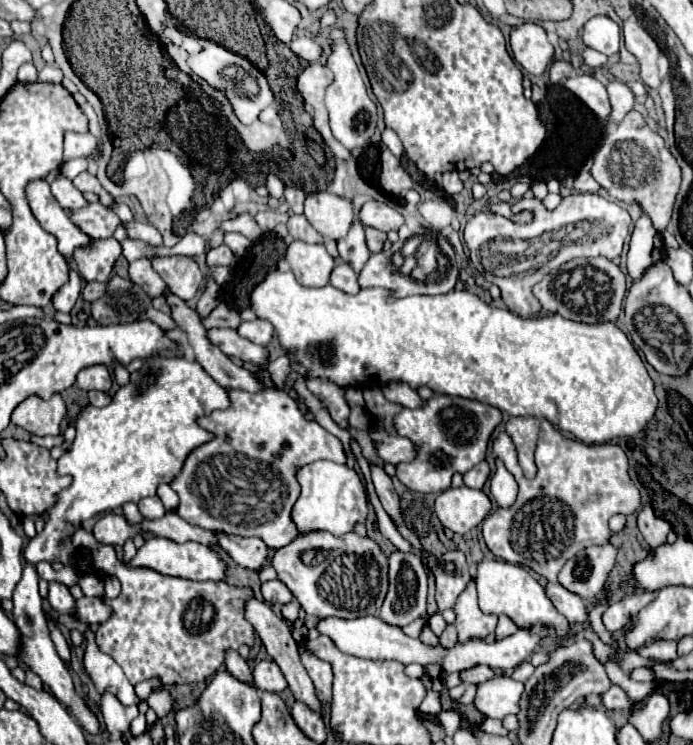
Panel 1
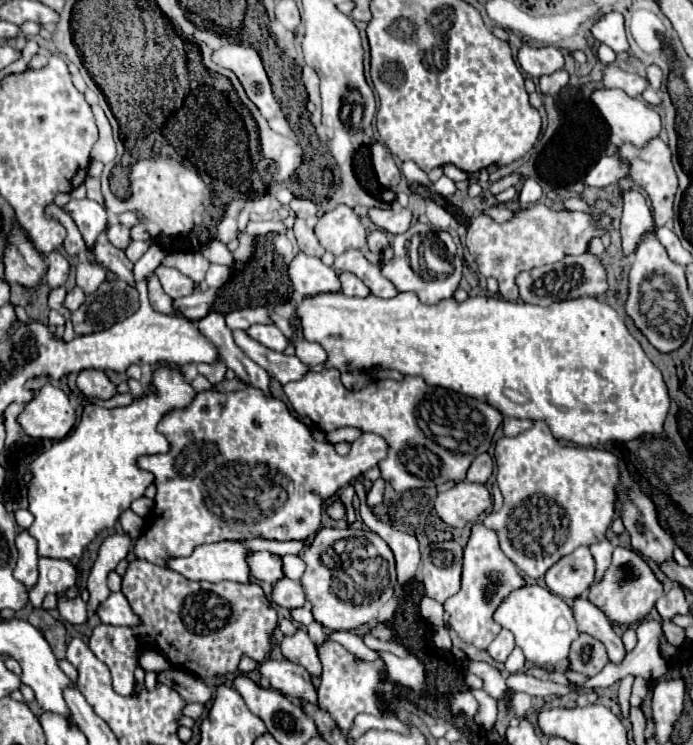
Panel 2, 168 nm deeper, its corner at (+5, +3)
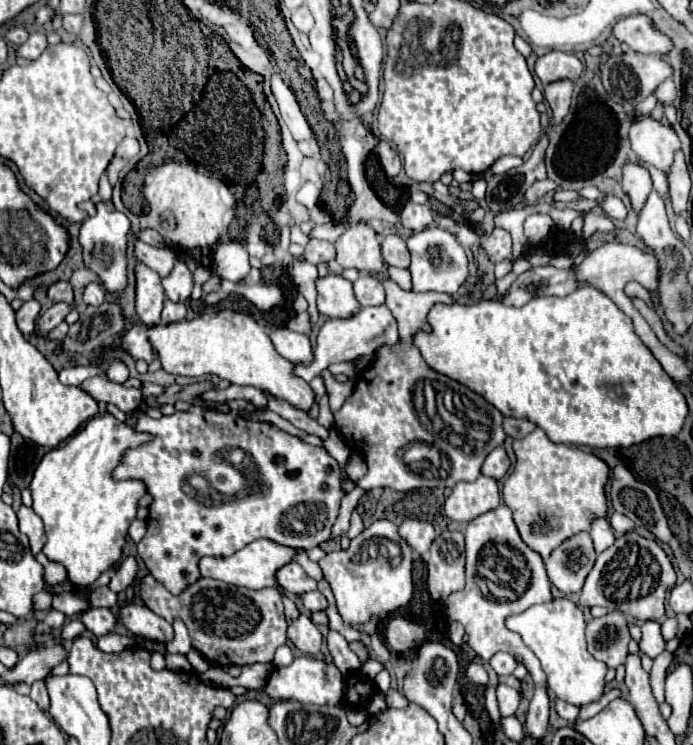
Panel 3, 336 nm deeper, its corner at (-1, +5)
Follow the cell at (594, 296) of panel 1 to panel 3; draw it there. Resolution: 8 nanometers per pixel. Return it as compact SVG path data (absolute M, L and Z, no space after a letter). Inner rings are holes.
M540 266L536 270L528 270L518 276L512 284L510 294L502 298L502 302L512 306L524 306L532 298L538 296L566 296L578 288L578 280L574 268L554 268L554 266Z

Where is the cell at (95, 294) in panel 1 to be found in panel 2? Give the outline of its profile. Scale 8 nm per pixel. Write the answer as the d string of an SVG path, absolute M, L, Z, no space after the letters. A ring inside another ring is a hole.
M72 288L68 294L66 294L66 298L64 298L64 306L70 310L70 312L74 312L82 302L84 302L84 298L86 298L86 294L82 292L82 288Z

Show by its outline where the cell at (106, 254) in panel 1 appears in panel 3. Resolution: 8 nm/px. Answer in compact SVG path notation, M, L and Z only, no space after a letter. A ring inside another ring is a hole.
M90 282L84 290L84 302L86 304L92 304L92 306L98 306L100 302L104 302L104 290L98 282Z

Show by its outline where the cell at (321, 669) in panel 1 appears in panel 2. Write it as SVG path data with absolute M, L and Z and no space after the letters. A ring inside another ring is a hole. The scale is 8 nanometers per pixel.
M298 628L296 634L284 636L280 648L282 648L282 654L284 654L286 660L304 666L310 672L312 678L320 676L320 672L322 672L320 658L318 658L318 652L316 652L316 648L314 648L306 630Z

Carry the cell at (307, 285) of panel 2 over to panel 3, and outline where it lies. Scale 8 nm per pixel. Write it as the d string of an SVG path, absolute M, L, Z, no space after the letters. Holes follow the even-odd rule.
M328 274L316 278L318 310L330 318L348 318L358 308L358 300L352 292L352 282L340 274Z

